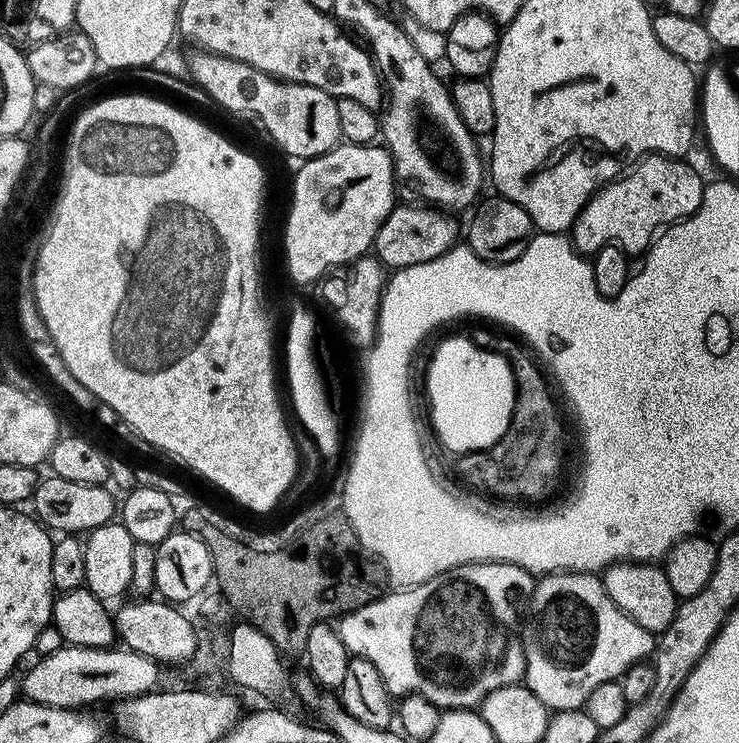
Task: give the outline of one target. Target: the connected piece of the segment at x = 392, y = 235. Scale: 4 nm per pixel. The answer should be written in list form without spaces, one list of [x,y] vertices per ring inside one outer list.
[[[401,203],[393,208],[392,213],[384,219],[382,226],[376,231],[374,255],[385,269],[399,270],[418,266],[422,262],[430,262],[434,258],[446,254],[451,248],[457,247],[457,217],[435,206],[415,203]]]

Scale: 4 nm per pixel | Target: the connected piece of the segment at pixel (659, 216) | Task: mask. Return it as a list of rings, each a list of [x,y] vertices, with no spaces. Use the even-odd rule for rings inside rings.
[[[649,154],[635,168],[636,172],[629,171],[605,184],[580,211],[570,229],[577,252],[594,254],[608,244],[616,244],[626,253],[644,254],[661,230],[696,213],[706,185],[683,159]]]

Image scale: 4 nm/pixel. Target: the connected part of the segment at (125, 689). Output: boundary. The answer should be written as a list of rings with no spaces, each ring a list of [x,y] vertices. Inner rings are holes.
[[[60,646],[60,649],[38,661],[22,680],[23,696],[27,701],[52,710],[74,708],[84,704],[101,703],[111,695],[142,694],[158,685],[160,668],[139,652],[126,650],[97,650],[79,646]]]

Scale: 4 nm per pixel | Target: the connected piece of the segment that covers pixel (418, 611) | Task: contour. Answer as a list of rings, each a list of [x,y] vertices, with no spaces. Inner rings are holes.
[[[484,560],[480,564],[463,564],[457,568],[451,568],[450,571],[442,573],[441,576],[430,578],[424,584],[415,585],[411,590],[392,590],[380,597],[379,600],[370,602],[358,610],[348,612],[345,616],[339,617],[338,633],[345,649],[352,656],[362,656],[378,674],[382,674],[382,682],[386,686],[389,696],[393,698],[403,698],[405,696],[421,696],[426,698],[426,702],[433,704],[435,708],[441,710],[451,710],[453,708],[475,709],[481,705],[487,695],[500,687],[515,685],[523,677],[524,661],[504,660],[508,656],[508,632],[500,628],[503,624],[512,624],[521,615],[522,609],[527,605],[532,597],[532,591],[536,588],[537,577],[517,564],[503,564],[502,562],[490,562]]]

